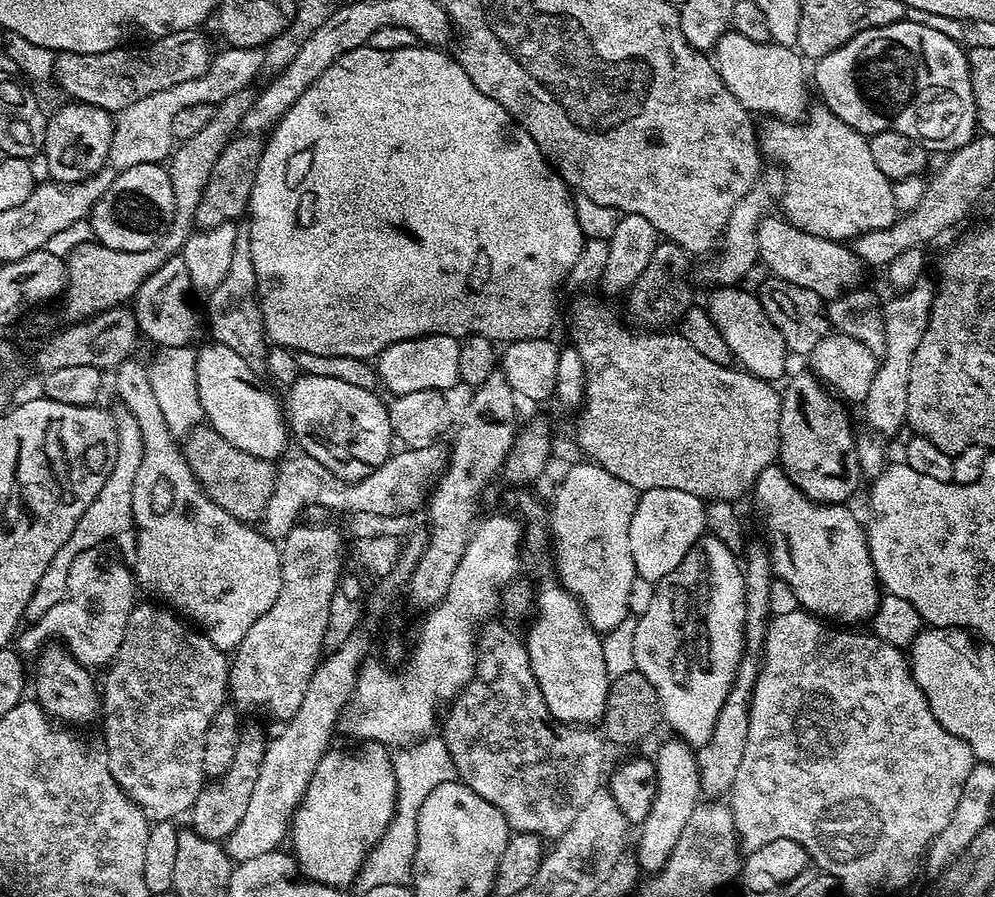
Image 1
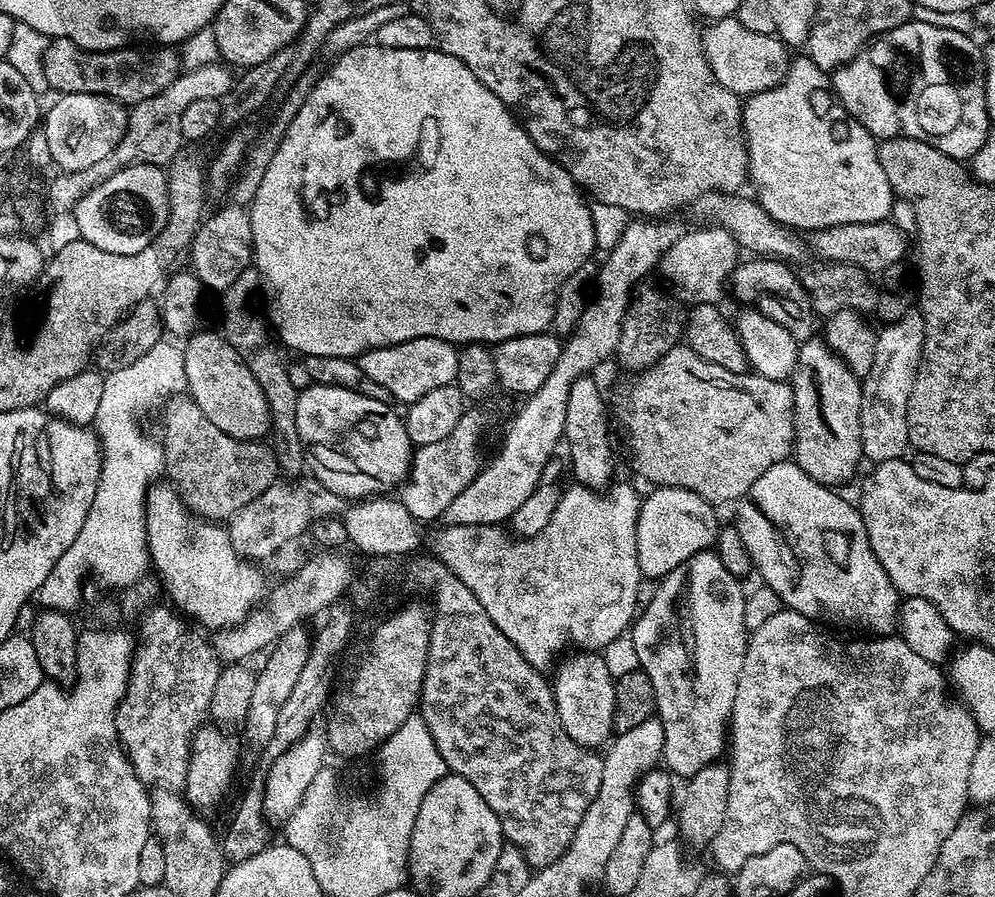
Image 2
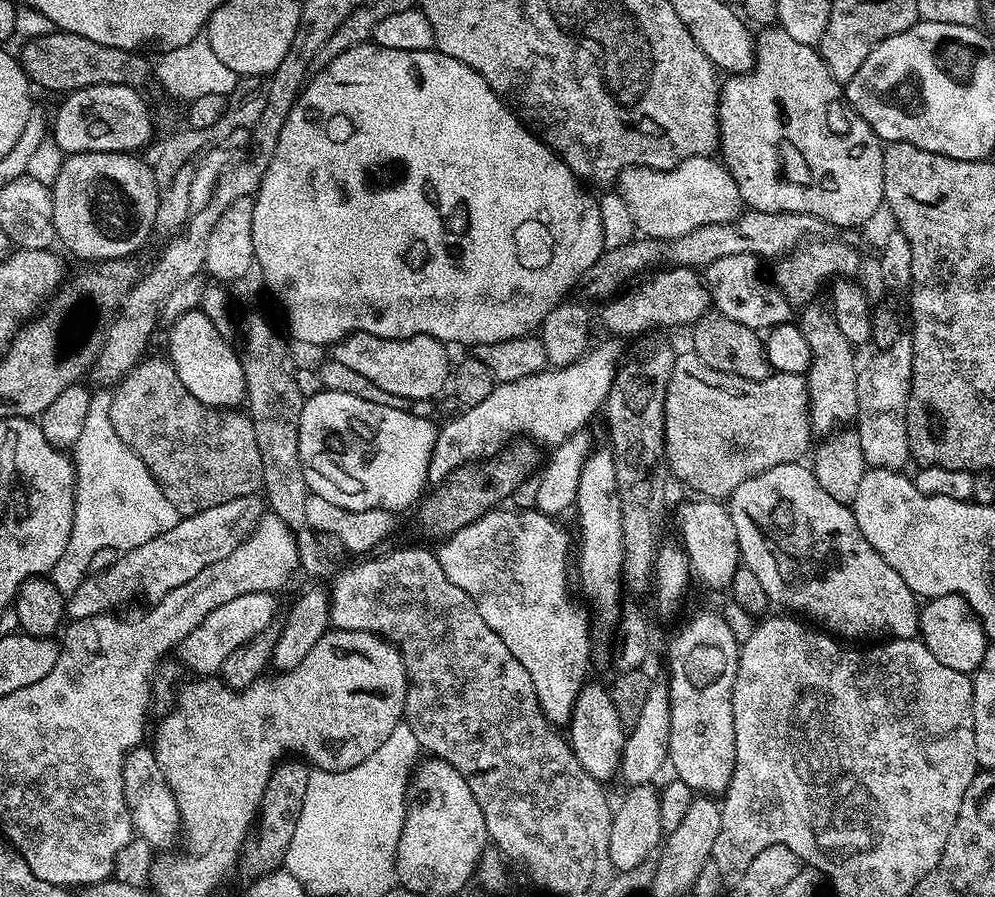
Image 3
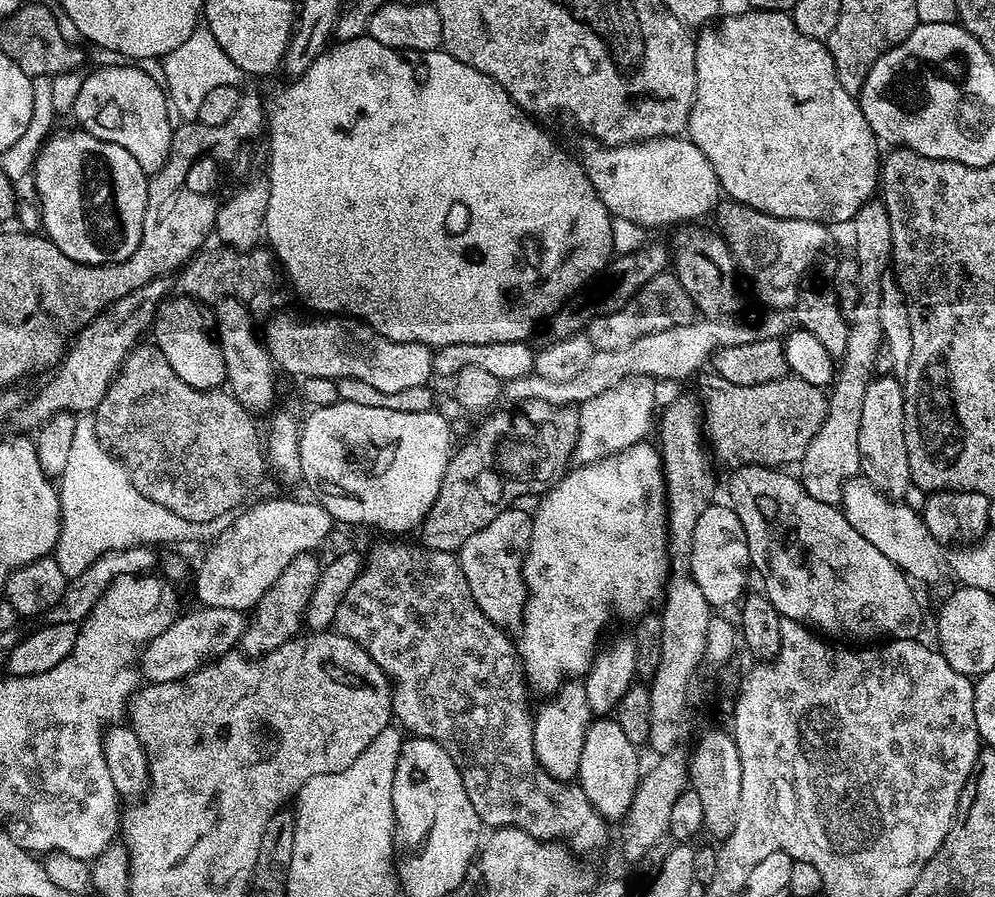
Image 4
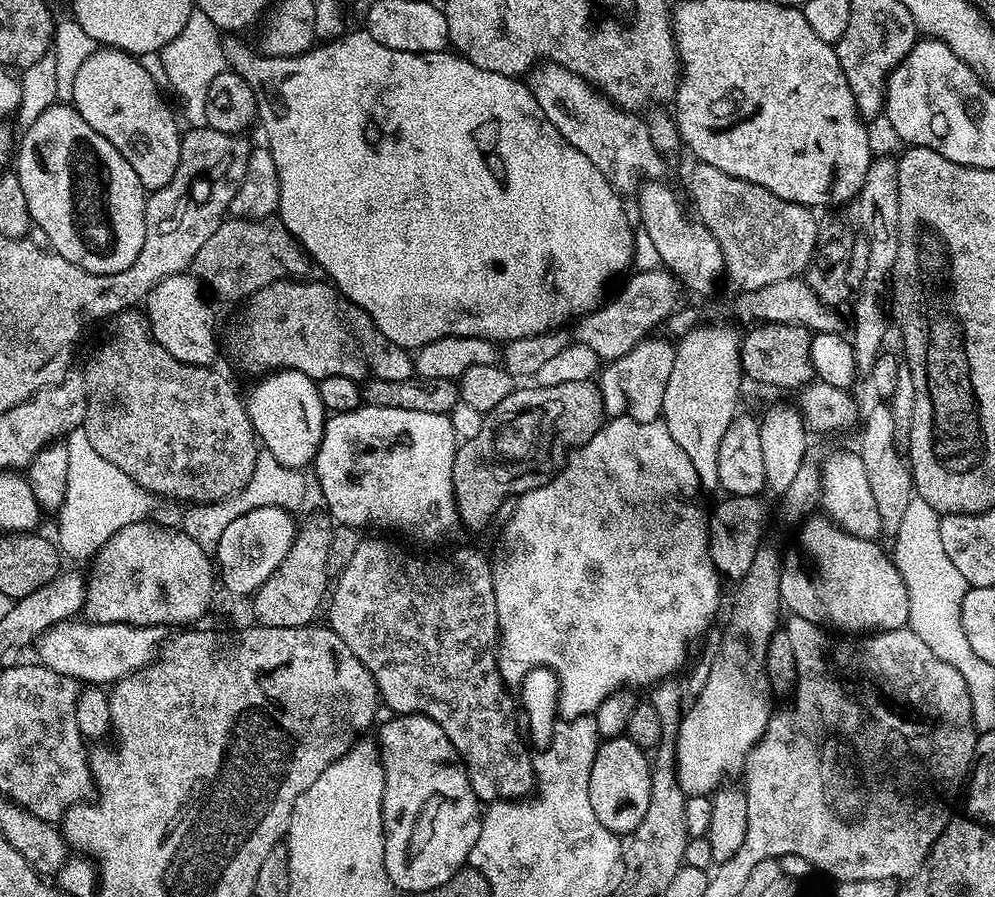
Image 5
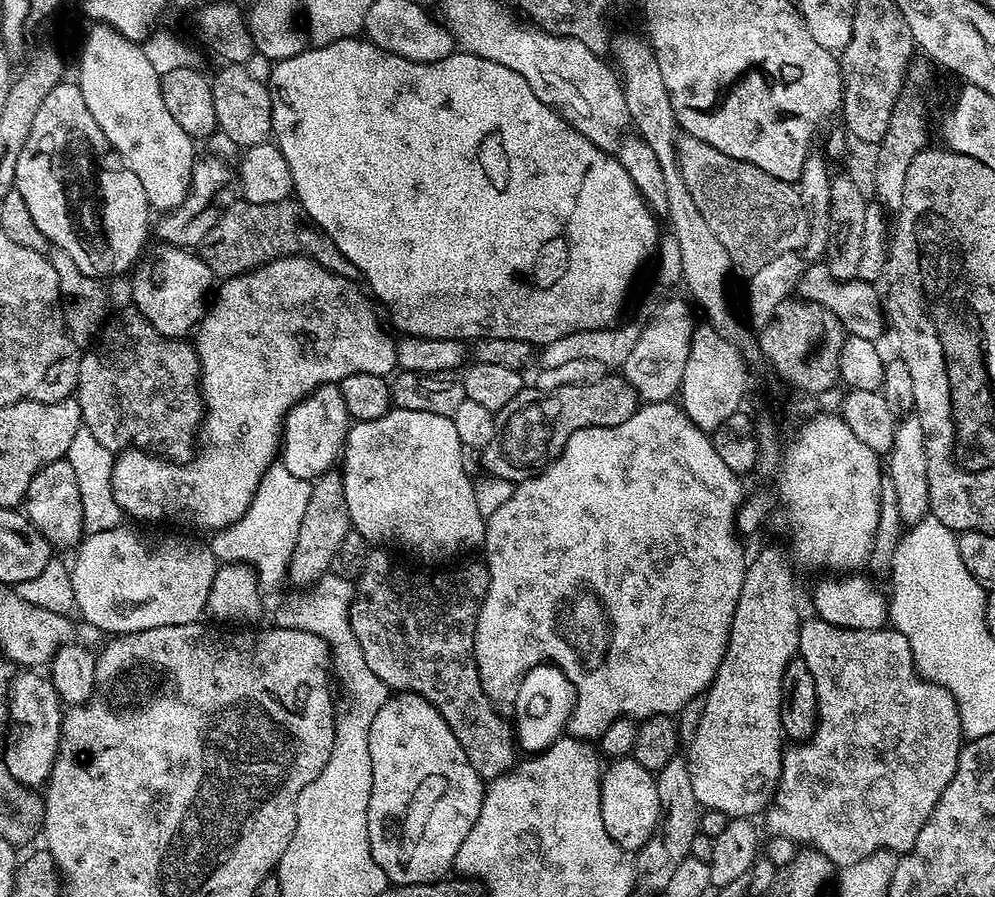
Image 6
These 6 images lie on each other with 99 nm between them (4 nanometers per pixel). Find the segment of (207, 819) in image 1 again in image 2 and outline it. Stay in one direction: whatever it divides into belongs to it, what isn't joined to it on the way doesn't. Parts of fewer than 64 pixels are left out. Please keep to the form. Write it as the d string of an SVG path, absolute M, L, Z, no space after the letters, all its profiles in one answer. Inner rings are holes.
M299 625L282 634L269 651L268 655L270 656L267 658L263 670L257 671L254 692L250 698L246 717L242 721L244 736L254 748L262 750L267 747L277 728L278 710L285 704L287 698L290 698L291 691L294 690L294 685L298 682L298 676L302 674L302 669L306 666L311 635L304 629L305 627Z

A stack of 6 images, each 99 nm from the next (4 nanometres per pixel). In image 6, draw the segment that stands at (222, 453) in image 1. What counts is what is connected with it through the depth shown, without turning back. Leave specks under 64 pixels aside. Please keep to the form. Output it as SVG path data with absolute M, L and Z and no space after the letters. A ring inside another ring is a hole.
M134 306L127 307L121 312L114 313L115 311L113 311L107 317L94 343L80 357L80 369L78 370L78 382L76 383L74 398L80 407L83 427L88 428L90 434L94 434L94 438L98 438L98 442L102 442L102 446L106 446L106 450L110 450L114 454L119 454L129 448L138 448L151 450L173 462L187 462L194 455L194 445L197 443L200 431L200 421L204 419L206 411L204 401L200 399L200 359L196 354L195 347L187 339L171 340L170 337L159 332L137 308Z

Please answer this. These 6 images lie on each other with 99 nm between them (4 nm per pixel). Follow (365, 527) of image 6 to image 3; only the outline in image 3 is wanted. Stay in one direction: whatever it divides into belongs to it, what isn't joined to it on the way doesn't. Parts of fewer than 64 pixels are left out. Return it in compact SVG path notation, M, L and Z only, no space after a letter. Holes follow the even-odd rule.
M321 390L305 399L301 425L298 426L298 454L308 491L346 510L384 508L390 513L399 513L399 508L415 505L425 495L430 454L434 450L437 431L437 425L432 425L424 416L415 416L408 408L394 410L394 406L378 406L378 402L366 402L366 398L354 394Z

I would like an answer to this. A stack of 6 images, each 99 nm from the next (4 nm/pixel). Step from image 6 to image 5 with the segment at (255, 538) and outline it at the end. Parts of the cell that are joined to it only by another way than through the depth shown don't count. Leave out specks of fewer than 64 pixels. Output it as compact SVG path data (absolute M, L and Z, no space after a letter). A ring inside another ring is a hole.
M259 451L255 460L254 474L250 476L250 482L242 490L235 492L230 498L219 500L217 503L187 507L184 510L186 512L182 523L180 523L180 528L206 553L215 553L223 531L234 518L240 518L242 514L258 508L297 511L296 508L303 504L306 496L306 480L303 476L304 474L299 469L282 466L269 452Z

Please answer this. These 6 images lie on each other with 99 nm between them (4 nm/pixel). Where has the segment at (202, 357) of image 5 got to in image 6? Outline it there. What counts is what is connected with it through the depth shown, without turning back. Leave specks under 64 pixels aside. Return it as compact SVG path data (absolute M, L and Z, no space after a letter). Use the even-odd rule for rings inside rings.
M179 246L160 247L164 248L150 254L148 252L139 261L140 269L132 276L131 303L164 336L179 340L187 337L200 323L200 317L206 311L204 295L208 287L209 292L213 287L214 277L195 251Z

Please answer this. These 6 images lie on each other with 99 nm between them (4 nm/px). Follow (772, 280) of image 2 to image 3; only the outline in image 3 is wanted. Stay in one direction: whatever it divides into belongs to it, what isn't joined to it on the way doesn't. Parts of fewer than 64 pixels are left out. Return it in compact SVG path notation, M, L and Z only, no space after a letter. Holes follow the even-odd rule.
M726 254L724 258L718 258L706 265L702 272L702 279L708 289L711 307L715 311L730 318L730 322L738 322L747 328L771 330L793 319L794 305L783 296L766 272L760 269L760 264L762 264L761 257L754 254Z

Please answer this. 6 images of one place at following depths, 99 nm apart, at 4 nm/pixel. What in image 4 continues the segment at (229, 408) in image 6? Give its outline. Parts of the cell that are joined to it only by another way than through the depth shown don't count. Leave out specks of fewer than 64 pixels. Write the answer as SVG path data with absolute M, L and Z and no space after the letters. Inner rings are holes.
M280 312L277 314L276 317L273 318L272 321L269 322L268 324L268 340L266 336L266 347L268 350L268 355L271 356L273 364L276 365L277 369L281 373L284 372L289 372L290 375L296 376L295 378L303 378L306 376L313 376L314 378L330 378L331 380L337 381L342 378L358 378L358 382L370 382L370 386L375 386L378 390L383 390L386 394L391 394L396 392L397 390L407 390L409 386L422 386L423 384L428 384L429 381L431 381L431 376L432 376L432 368L434 372L434 352L433 349L429 348L427 344L419 344L418 342L410 342L409 344L403 344L402 342L393 342L390 338L386 338L382 334L378 334L374 329L370 327L370 325L365 324L363 320L357 320L355 316L345 316L345 315L340 315L340 314L324 314L321 315L319 318L312 318L316 320L307 320L306 317L304 316L295 316L294 313L292 312Z

